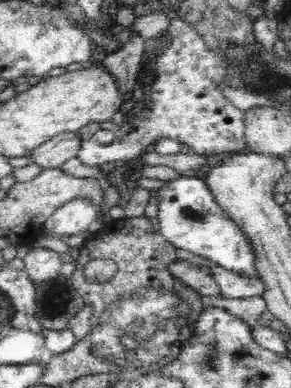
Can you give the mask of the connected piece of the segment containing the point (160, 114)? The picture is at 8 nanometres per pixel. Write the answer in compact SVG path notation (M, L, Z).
M178 17L171 20L167 32L174 40L157 58L149 109L138 109L131 116L134 130L121 139L115 138L109 145L104 146L91 138L83 141L77 157L86 166L100 168L105 162L139 160L158 138L188 144L190 151L204 156L251 152L245 140L245 111L236 108L220 87L226 85L225 69L217 54L206 47L204 39L191 24Z

